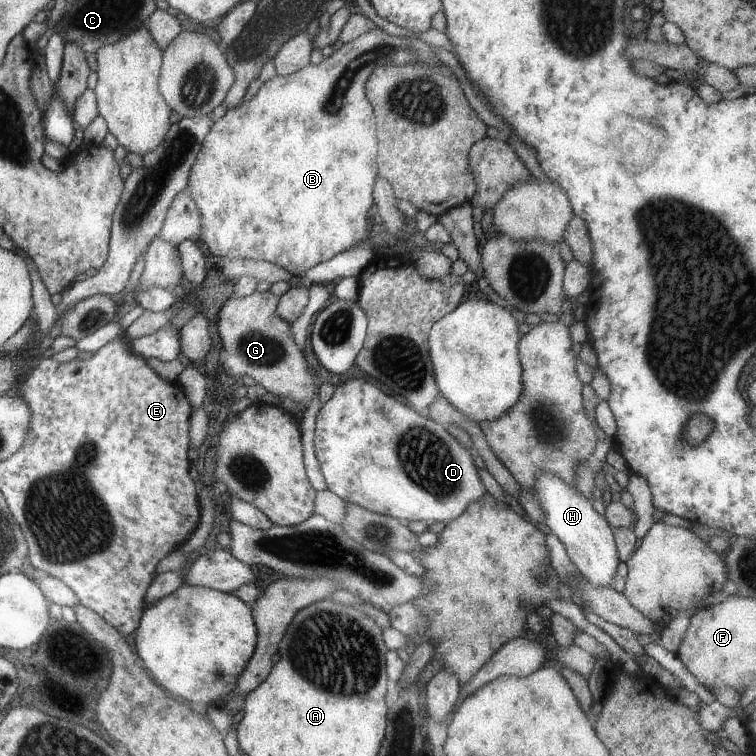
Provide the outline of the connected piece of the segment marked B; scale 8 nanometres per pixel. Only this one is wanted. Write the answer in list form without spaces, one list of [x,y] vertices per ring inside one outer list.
[[[376,26],[375,30],[367,32],[344,43],[343,46],[326,57],[318,65],[310,63],[308,66],[289,75],[274,75],[267,83],[264,83],[254,98],[248,102],[242,102],[234,108],[228,109],[222,118],[214,122],[210,132],[202,143],[202,148],[189,172],[187,189],[194,197],[201,214],[201,240],[209,248],[212,260],[228,257],[229,259],[254,259],[257,261],[270,261],[281,266],[291,274],[293,282],[298,282],[300,276],[309,268],[326,262],[332,257],[342,254],[356,243],[368,236],[368,220],[374,211],[375,200],[373,197],[374,185],[378,174],[378,141],[376,114],[373,106],[367,99],[365,82],[377,66],[403,65],[407,62],[428,63],[429,65],[444,65],[435,56],[433,48],[420,39],[412,37],[397,37],[387,34]]]

